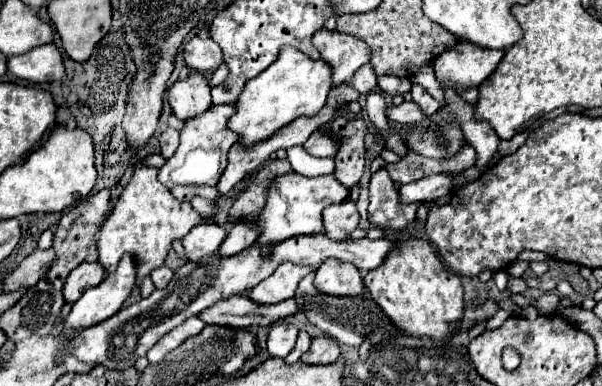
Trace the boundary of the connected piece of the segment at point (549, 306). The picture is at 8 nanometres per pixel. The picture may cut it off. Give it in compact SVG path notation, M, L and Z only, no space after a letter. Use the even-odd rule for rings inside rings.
M543 294L535 300L535 308L541 312L541 314L547 314L547 312L553 312L559 304L559 298L555 294Z

